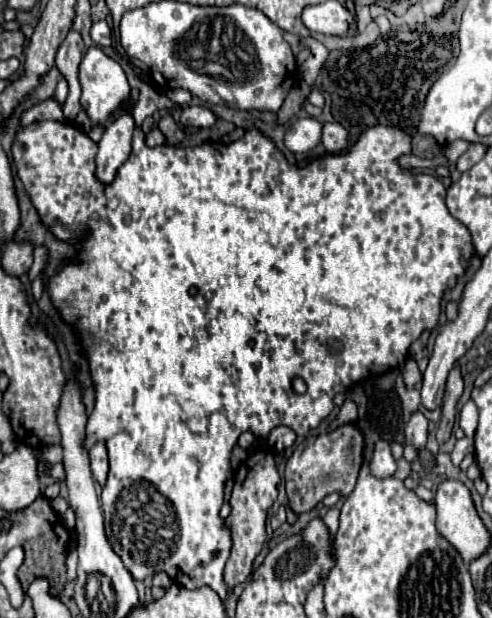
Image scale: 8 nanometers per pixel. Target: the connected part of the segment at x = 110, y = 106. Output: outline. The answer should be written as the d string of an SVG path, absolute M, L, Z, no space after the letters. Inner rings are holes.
M96 45L90 47L86 51L86 55L82 57L80 85L82 85L82 97L80 97L82 109L88 113L88 117L92 119L94 125L106 125L110 121L112 113L116 113L116 109L120 109L120 105L124 105L130 97L130 85L126 81L122 67ZM90 75L94 75L94 79L88 79Z

